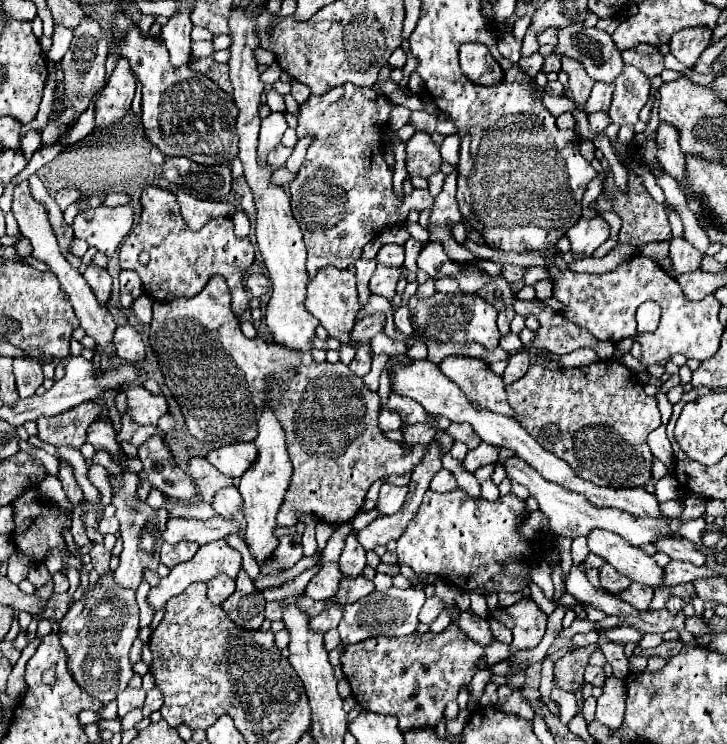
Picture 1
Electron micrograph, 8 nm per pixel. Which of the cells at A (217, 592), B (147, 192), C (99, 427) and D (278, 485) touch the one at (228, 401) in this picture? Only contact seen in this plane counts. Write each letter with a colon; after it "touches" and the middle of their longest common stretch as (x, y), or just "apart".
A: apart
B: touches (202, 289)
C: apart
D: touches (285, 445)

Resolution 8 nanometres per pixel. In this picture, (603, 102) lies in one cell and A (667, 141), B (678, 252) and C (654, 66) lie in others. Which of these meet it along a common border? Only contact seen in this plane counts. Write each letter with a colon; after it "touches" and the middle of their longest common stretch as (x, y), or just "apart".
A: apart
B: apart
C: apart

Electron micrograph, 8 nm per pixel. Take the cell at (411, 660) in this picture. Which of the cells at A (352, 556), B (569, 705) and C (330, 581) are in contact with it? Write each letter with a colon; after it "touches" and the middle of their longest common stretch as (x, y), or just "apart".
A: apart
B: apart
C: apart

